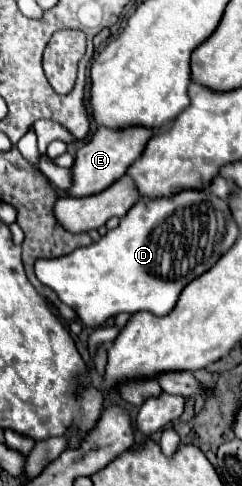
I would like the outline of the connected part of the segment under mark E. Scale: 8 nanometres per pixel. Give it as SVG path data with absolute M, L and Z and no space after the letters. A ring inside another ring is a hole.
M100 127L90 141L86 141L74 155L74 165L72 165L72 185L66 189L68 197L88 197L104 191L110 187L114 181L118 181L130 163L134 163L142 151L148 139L152 137L150 129L144 127L130 127L130 129L120 129L112 131L106 127Z

